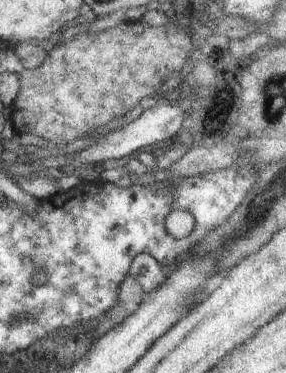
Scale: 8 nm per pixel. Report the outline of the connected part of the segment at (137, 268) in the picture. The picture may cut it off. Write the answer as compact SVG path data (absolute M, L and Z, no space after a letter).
M140 254L133 259L128 275L137 281L144 292L144 296L149 296L155 289L166 283L162 267L148 254Z

